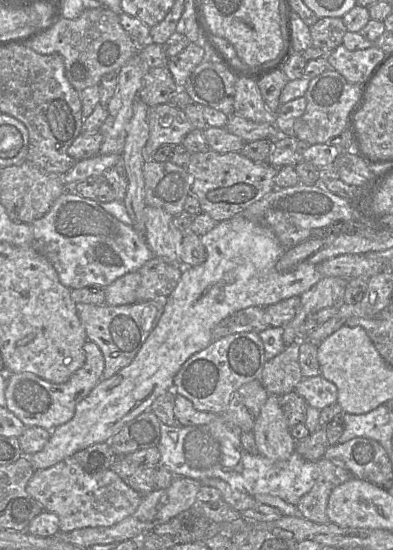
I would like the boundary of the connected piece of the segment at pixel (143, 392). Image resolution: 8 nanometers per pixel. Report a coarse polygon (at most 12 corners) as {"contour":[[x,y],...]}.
{"contour":[[240,214],[201,235],[133,361],[29,456],[52,467],[173,391],[221,320],[301,296],[318,265]]}

